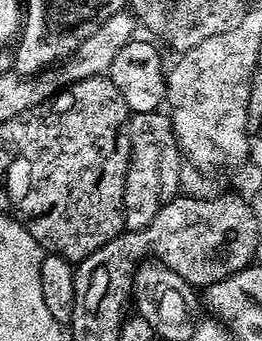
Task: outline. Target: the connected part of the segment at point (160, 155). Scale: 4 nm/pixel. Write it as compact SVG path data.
M163 111L131 113L127 122L131 132L131 154L127 160L123 223L128 230L143 229L153 223L153 215L175 197L180 196L179 176L183 173L184 158L179 140L175 138L170 116Z

